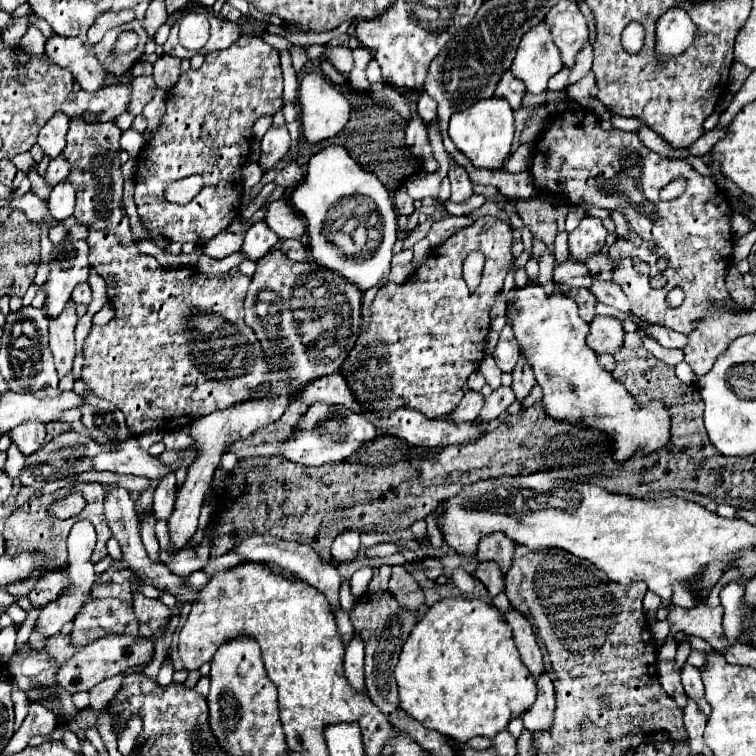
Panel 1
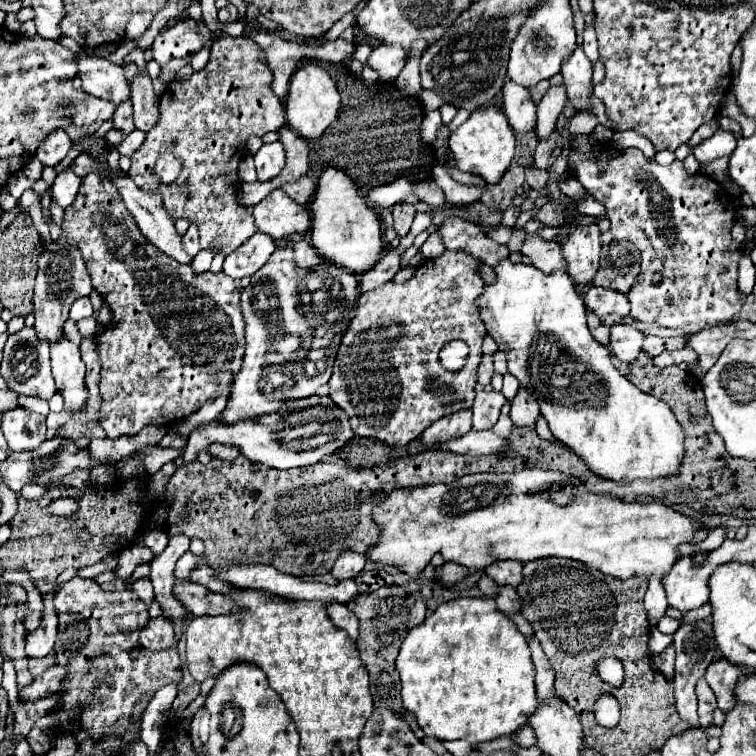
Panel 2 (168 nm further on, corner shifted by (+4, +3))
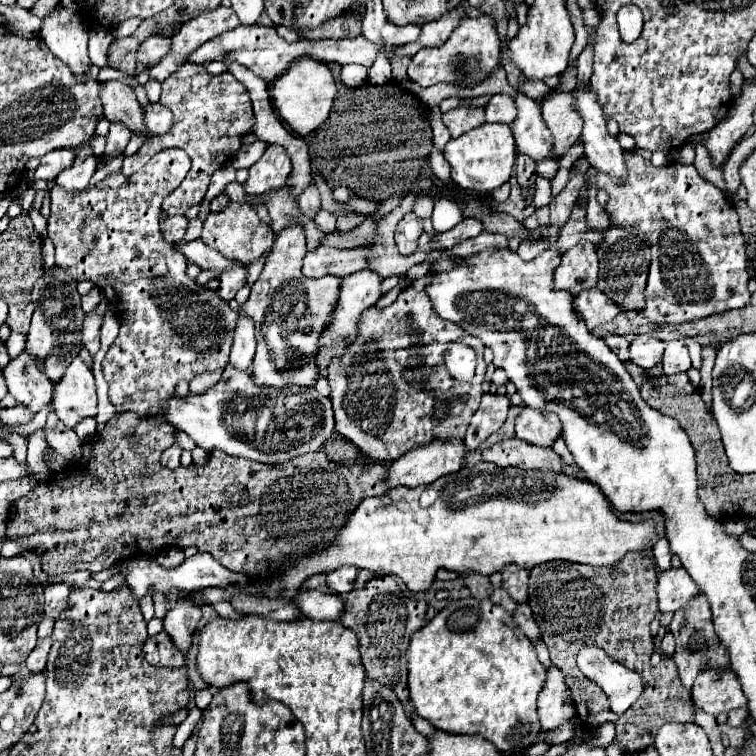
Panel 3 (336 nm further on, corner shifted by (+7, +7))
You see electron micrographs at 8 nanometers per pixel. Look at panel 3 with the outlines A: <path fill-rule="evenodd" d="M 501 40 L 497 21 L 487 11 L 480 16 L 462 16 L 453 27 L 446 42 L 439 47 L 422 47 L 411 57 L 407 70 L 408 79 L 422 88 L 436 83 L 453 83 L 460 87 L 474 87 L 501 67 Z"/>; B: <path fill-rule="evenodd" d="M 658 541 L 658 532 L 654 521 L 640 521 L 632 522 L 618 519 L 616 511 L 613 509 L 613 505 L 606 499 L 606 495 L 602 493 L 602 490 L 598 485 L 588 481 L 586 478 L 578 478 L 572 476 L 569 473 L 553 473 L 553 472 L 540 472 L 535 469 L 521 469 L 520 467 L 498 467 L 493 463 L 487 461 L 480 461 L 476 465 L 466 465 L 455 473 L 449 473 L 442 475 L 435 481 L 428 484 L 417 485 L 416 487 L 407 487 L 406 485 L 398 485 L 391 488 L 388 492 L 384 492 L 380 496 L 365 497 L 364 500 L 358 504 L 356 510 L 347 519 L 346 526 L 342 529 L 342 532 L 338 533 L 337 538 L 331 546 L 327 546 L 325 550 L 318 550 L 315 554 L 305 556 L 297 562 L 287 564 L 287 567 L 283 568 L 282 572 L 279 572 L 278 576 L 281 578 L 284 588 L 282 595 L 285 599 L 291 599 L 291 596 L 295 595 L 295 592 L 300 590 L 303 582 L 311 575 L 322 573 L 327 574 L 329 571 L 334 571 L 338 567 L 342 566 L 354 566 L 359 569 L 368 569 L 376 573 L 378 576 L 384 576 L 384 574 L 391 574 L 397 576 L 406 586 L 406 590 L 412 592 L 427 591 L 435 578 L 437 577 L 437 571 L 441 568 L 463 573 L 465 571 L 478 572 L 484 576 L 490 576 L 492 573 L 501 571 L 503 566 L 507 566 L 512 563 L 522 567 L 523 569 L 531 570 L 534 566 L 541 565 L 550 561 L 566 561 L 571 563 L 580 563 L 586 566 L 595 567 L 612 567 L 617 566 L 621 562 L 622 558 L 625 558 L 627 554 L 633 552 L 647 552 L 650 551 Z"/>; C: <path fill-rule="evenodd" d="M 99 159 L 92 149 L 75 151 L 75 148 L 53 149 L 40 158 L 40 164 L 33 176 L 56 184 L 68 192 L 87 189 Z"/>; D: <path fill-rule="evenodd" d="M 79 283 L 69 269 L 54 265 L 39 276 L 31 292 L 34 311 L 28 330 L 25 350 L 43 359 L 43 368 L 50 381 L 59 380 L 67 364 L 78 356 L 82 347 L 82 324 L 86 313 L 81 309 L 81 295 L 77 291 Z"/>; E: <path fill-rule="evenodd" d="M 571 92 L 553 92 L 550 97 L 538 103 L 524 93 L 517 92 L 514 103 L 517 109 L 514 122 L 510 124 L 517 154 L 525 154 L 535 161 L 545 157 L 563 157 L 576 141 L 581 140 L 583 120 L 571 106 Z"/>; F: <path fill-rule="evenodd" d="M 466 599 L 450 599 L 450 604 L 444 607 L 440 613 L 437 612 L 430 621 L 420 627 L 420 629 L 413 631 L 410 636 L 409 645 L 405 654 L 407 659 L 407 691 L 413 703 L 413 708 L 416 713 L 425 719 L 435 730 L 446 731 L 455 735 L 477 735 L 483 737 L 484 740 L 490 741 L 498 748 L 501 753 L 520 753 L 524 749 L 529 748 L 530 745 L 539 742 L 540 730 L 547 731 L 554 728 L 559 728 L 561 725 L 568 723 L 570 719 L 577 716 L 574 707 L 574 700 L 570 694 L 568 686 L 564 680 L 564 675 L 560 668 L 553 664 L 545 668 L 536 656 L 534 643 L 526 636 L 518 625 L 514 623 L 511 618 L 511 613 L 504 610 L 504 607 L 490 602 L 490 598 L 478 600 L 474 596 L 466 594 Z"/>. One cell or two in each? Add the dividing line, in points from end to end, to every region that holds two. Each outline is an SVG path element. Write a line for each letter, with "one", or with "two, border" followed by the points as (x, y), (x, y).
A: one
B: one
C: two, border (77, 152), (70, 165), (64, 168), (52, 180), (52, 183)
D: one
E: two, border (541, 103), (541, 116), (552, 137), (550, 151), (555, 156)
F: two, border (546, 668), (545, 680), (536, 697), (536, 714), (541, 729)

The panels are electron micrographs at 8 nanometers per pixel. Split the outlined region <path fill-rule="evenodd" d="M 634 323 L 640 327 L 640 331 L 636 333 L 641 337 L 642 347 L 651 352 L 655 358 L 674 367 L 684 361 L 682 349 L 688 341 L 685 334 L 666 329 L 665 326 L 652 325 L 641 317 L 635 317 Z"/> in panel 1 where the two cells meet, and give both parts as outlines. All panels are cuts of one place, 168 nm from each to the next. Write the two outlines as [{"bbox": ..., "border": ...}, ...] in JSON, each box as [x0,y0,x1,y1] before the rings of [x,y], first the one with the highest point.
[{"bbox":[634,317,688,350],"border":[[[635,317],[634,323],[640,327],[640,331],[646,332],[664,348],[682,350],[688,341],[685,334],[677,333],[673,329],[666,329],[665,326],[652,325],[648,321],[642,320],[641,317]]]},{"bbox":[636,331,684,367],"border":[[[638,331],[636,332],[639,337],[641,337],[642,347],[645,347],[648,352],[651,352],[655,358],[662,360],[663,363],[669,366],[677,367],[679,363],[684,361],[684,354],[682,350],[664,348],[661,344],[658,344],[656,340],[653,340],[646,332]]]}]

